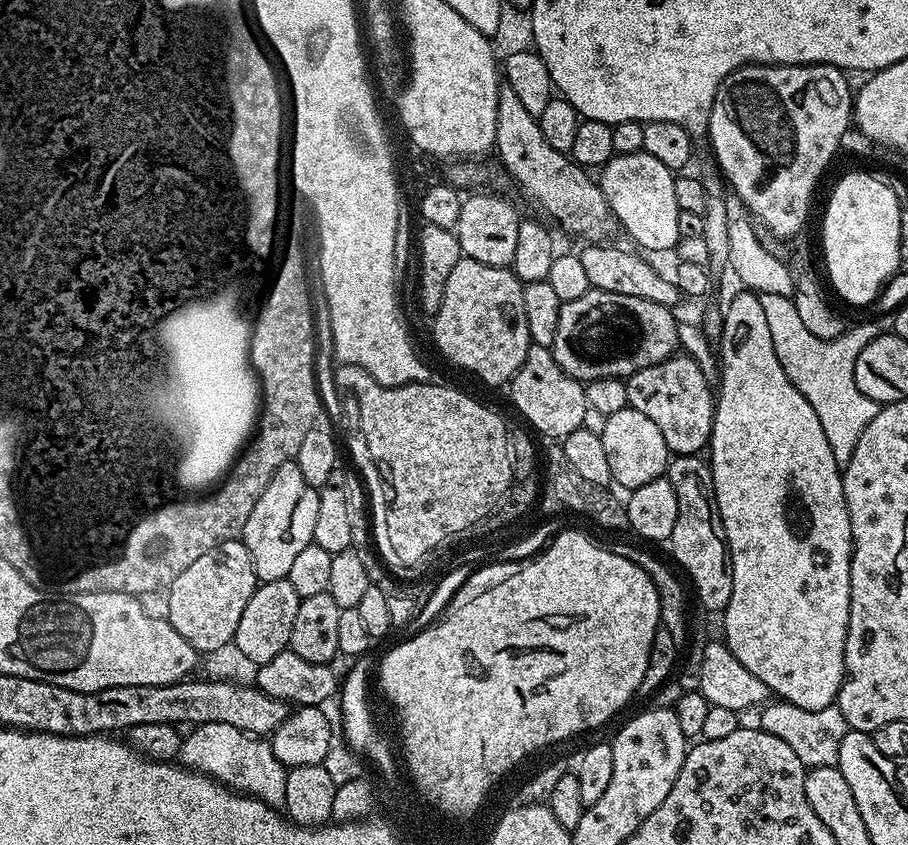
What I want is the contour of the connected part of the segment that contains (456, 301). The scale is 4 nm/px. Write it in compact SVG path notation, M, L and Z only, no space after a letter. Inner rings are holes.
M461 258L458 266L450 270L450 279L446 282L446 294L442 294L442 306L434 313L432 324L432 340L436 348L452 364L473 372L480 380L488 384L507 385L516 371L526 362L528 349L532 347L530 322L526 318L526 302L524 301L524 284L517 278L511 268L486 266L482 262L474 262Z

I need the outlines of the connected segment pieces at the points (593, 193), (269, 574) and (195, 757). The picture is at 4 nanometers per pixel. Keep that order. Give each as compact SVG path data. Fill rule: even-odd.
M507 86L500 89L494 152L495 155L500 155L509 174L520 183L521 190L549 216L547 219L549 221L557 220L570 235L581 236L581 241L584 242L602 244L611 241L612 235L618 232L616 215L612 213L599 183L593 177L591 180L588 177L591 175L581 168L571 155L554 150L554 146L550 146L550 142L546 142L546 134L542 134L539 119L532 116L530 110L526 110L526 106L522 106L518 94L514 94L514 90Z
M289 462L278 466L266 490L262 490L262 498L254 502L254 510L250 510L250 518L246 518L242 533L244 545L250 554L250 562L254 566L254 574L260 584L286 580L298 553L313 544L319 497L319 491L310 486L306 478L302 478L302 470L298 470L296 463Z
M222 722L198 724L189 732L192 733L189 736L187 733L180 741L178 760L183 767L211 776L234 792L255 796L273 806L283 805L288 774L267 739L257 738Z

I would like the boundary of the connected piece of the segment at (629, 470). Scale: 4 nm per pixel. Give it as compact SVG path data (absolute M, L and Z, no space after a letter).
M627 407L618 410L618 414L603 417L602 424L604 428L599 429L602 447L606 450L610 474L617 485L620 483L624 490L631 490L661 479L667 473L670 453L666 438L662 438L658 426L654 426L646 414Z

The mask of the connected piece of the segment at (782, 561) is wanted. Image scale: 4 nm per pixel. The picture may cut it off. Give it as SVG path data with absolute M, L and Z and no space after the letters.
M740 290L740 293L729 302L728 308L723 309L723 333L718 339L720 345L720 358L724 362L724 370L720 374L720 388L718 384L718 395L715 397L714 403L716 413L712 419L712 439L710 441L710 463L712 466L712 477L714 478L714 494L718 502L718 510L722 514L722 526L726 530L726 538L728 539L728 553L732 556L732 577L734 578L734 590L730 594L730 602L724 608L722 619L724 619L724 633L722 639L728 645L729 650L734 654L734 658L738 658L742 662L742 666L746 666L746 670L750 670L750 674L754 674L754 678L762 678L762 682L766 682L769 693L778 694L781 701L792 703L794 706L801 707L803 710L818 711L824 707L830 707L837 703L840 695L840 687L846 678L844 675L844 651L846 650L846 634L848 632L848 618L850 616L850 566L852 565L852 531L850 530L850 514L846 506L846 498L842 490L842 482L844 481L842 469L834 462L834 450L830 450L830 442L826 442L826 434L822 430L822 422L818 422L818 414L814 414L814 406L810 406L810 402L798 390L798 386L794 386L794 382L790 382L790 378L786 376L786 370L782 366L782 362L778 362L778 354L774 350L774 338L770 338L770 325L766 323L766 310L764 309L763 299L757 293L749 290Z

